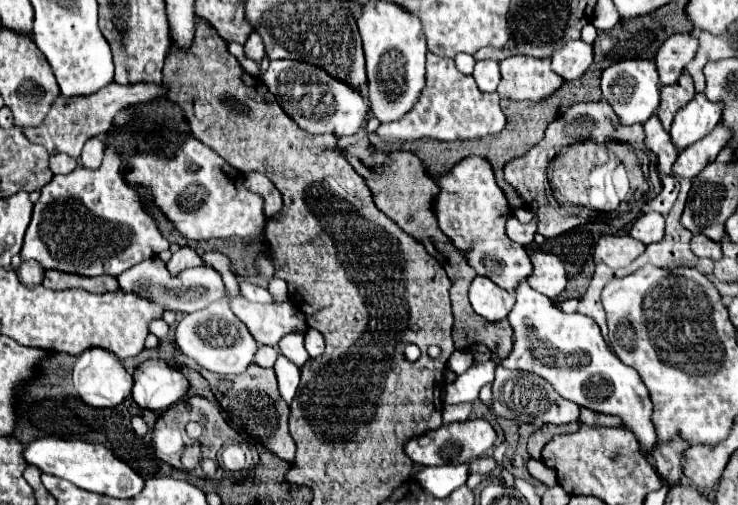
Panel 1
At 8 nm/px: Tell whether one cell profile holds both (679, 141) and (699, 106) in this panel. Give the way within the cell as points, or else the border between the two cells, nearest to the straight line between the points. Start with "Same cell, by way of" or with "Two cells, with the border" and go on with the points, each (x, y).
Same cell, by way of (690, 124)

